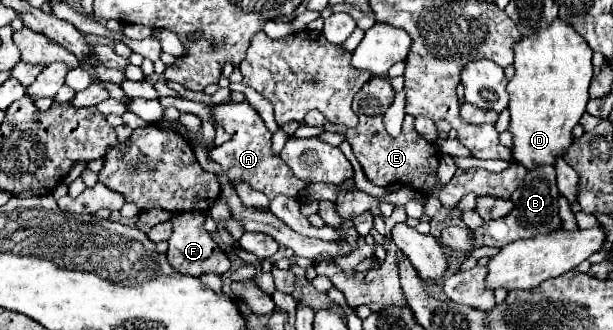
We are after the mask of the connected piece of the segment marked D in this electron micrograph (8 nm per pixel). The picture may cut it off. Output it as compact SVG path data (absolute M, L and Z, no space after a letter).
M554 20L548 30L522 38L514 46L514 52L516 74L508 82L512 158L526 170L544 164L554 166L558 156L564 158L566 148L574 144L572 130L580 122L590 100L588 86L592 80L592 50L574 28Z

